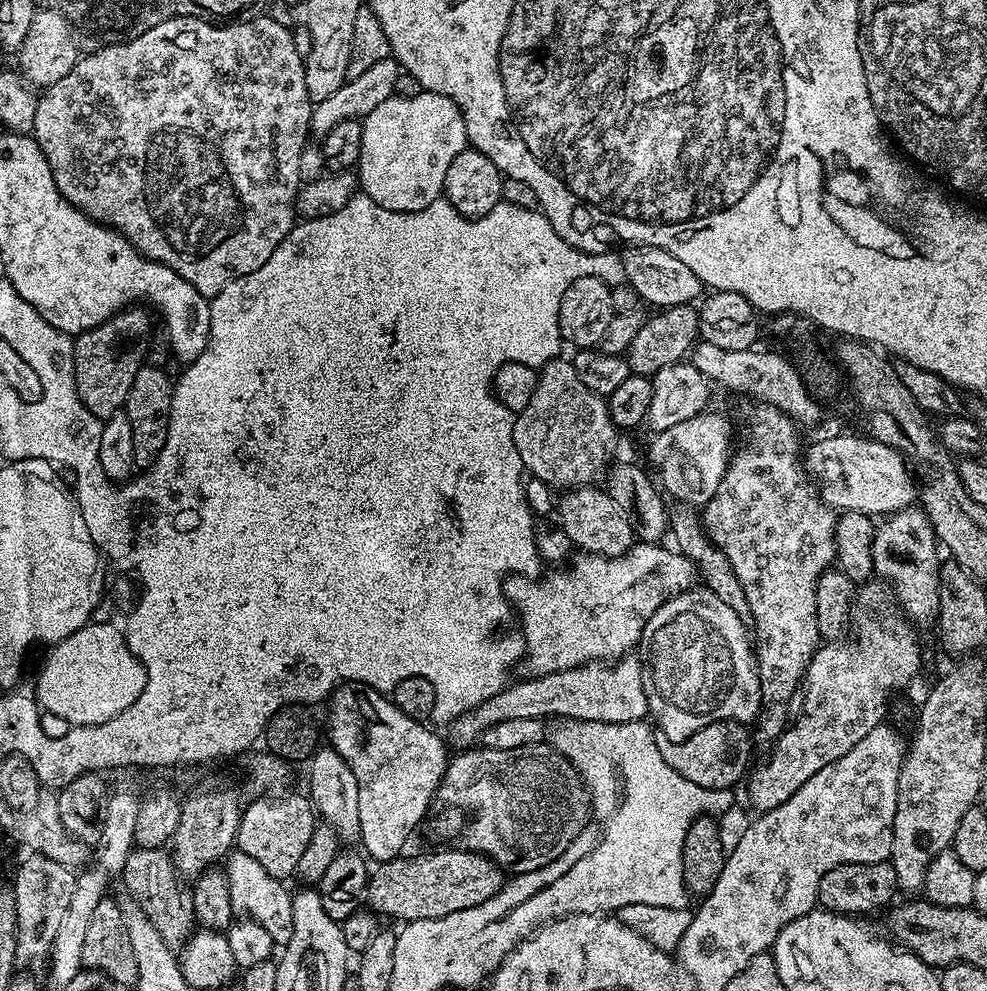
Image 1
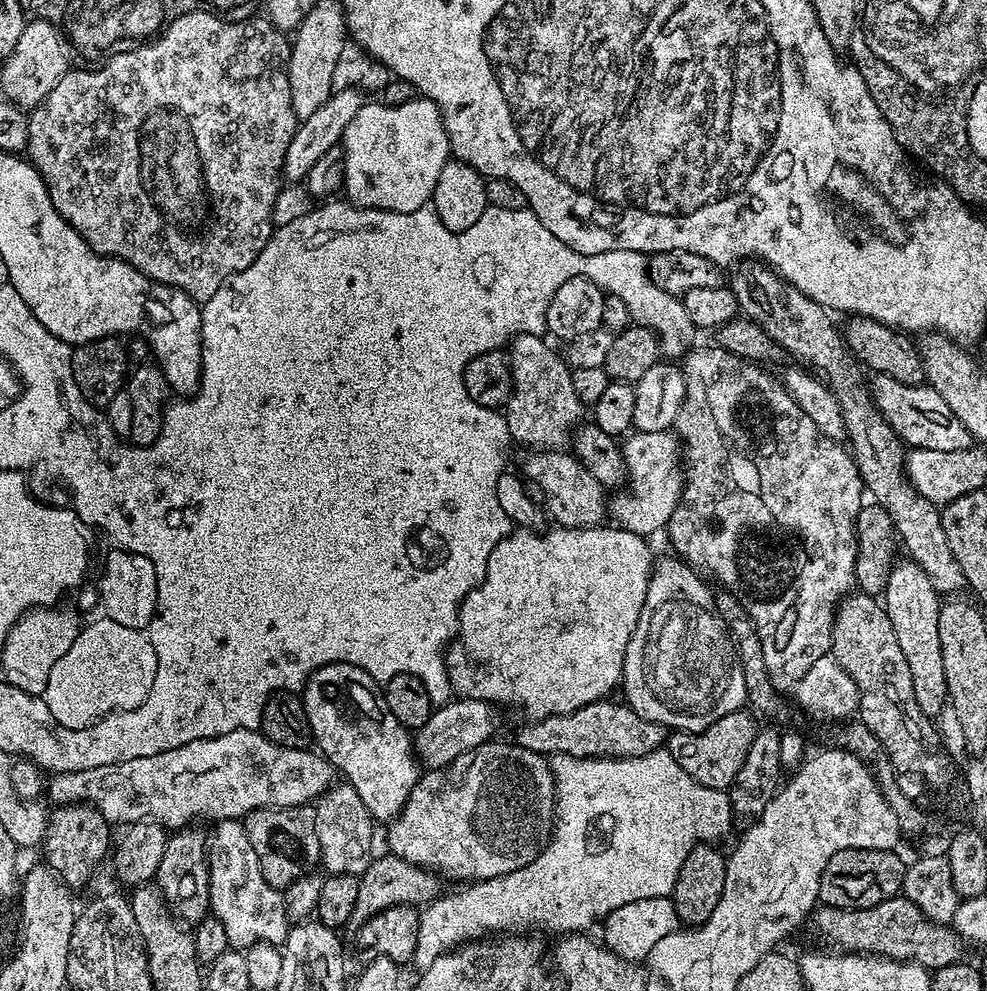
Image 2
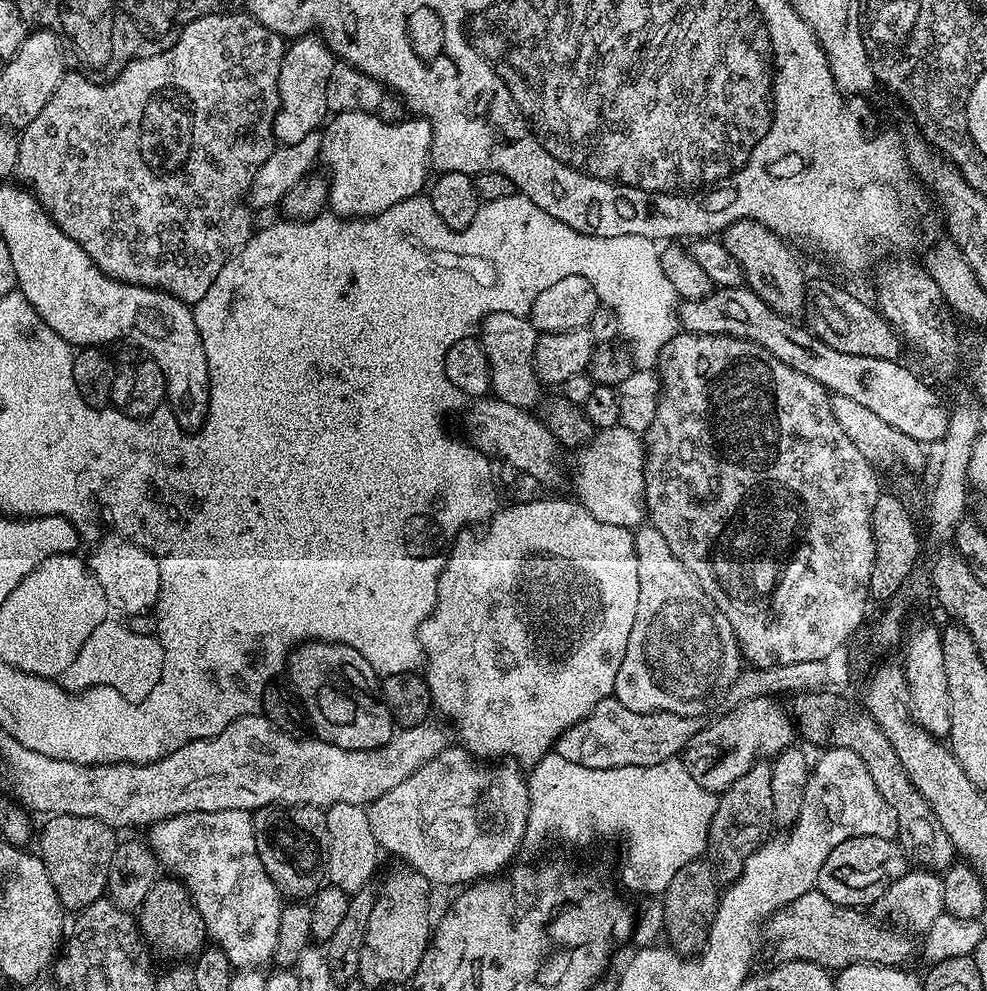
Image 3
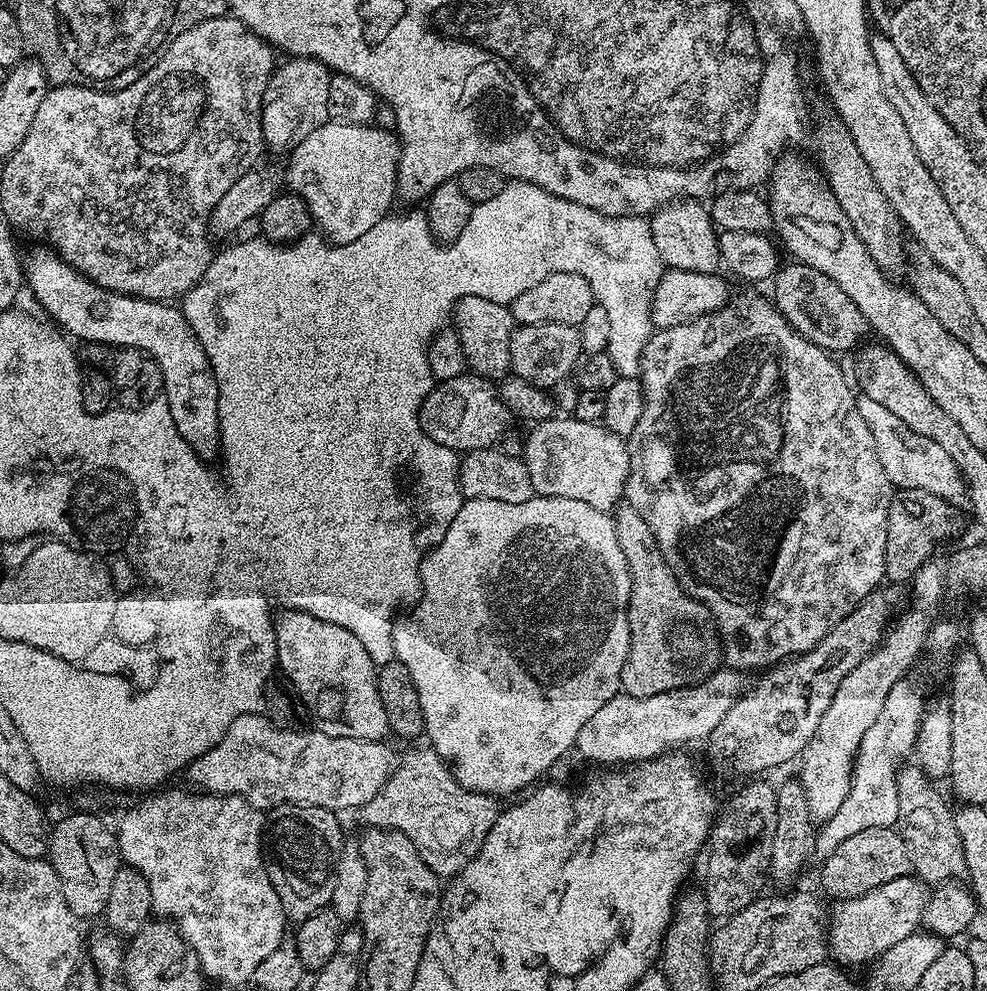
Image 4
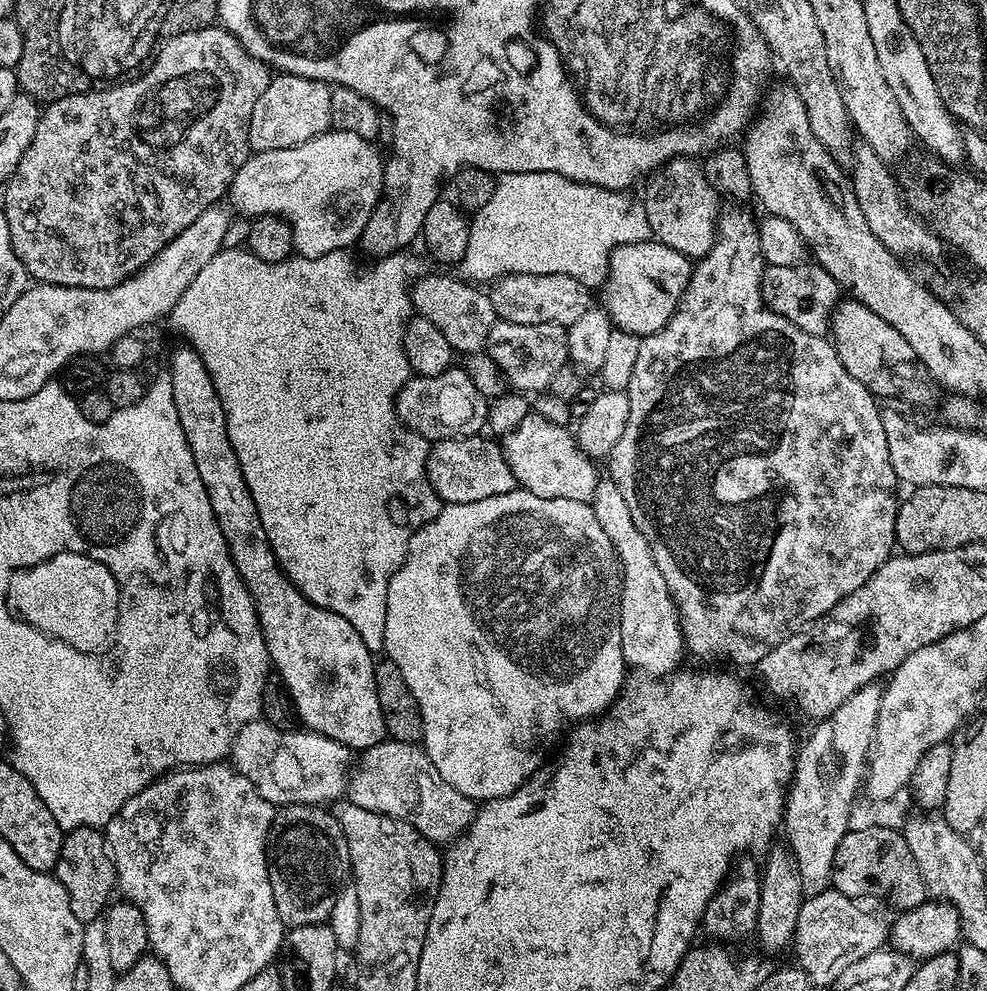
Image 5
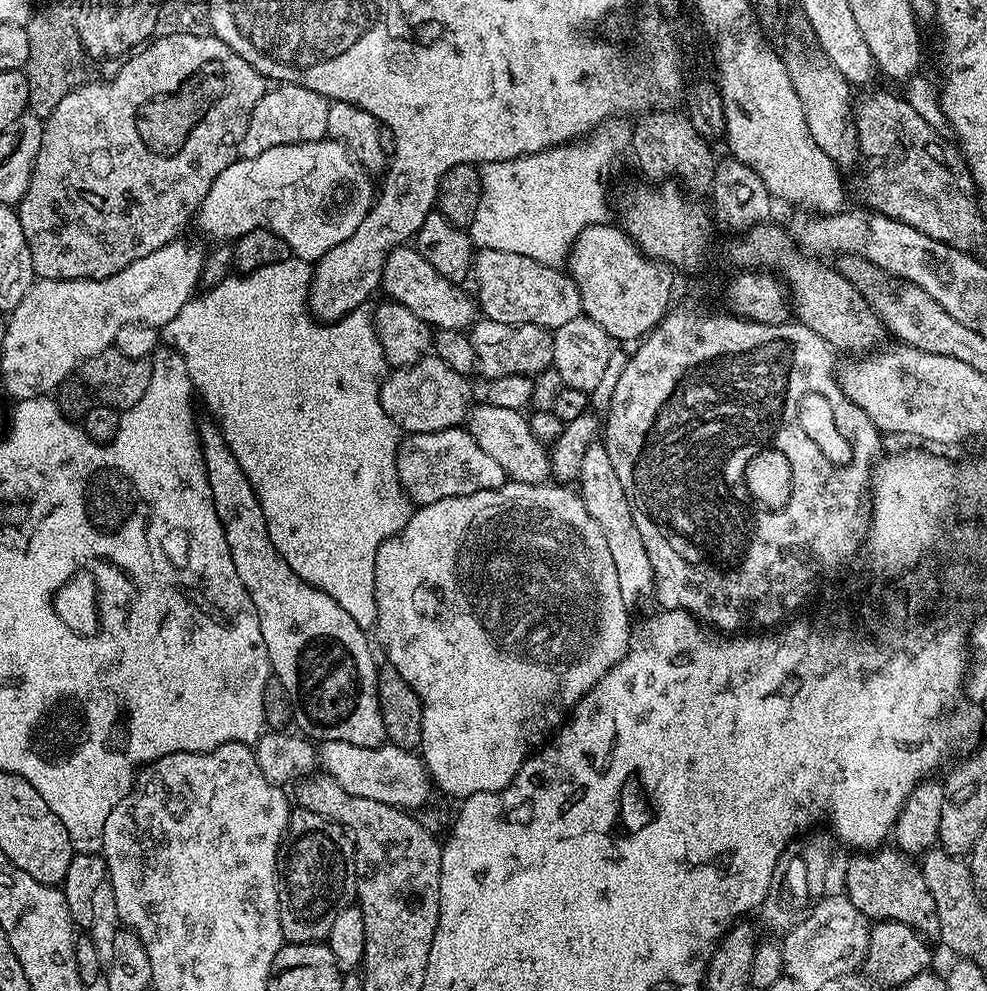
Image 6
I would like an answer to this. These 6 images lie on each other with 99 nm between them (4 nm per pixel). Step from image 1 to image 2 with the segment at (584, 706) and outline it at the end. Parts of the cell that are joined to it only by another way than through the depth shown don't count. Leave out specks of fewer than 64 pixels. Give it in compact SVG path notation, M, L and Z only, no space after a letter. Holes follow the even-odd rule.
M452 698L448 703L441 704L433 711L431 718L415 729L414 747L419 760L425 769L441 768L454 758L466 754L466 750L474 750L478 746L489 743L496 732L496 723L500 716L497 705L487 700L469 700L467 698Z

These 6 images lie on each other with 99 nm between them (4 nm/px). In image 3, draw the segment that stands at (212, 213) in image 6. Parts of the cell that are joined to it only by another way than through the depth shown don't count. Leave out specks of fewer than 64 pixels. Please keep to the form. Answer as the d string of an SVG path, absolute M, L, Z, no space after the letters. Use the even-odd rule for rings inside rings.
M374 112L335 113L320 137L319 159L328 167L328 208L349 218L382 214L425 191L431 158L432 131L425 120L405 118L387 124Z

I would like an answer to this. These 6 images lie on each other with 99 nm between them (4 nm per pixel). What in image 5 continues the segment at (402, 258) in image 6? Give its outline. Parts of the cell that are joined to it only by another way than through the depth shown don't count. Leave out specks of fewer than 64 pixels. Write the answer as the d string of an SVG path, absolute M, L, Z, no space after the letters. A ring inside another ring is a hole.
M421 275L412 284L410 295L415 315L426 318L446 334L453 353L467 354L481 351L487 345L490 330L497 322L492 297L487 291L479 292L475 283L467 279L455 280L452 276Z

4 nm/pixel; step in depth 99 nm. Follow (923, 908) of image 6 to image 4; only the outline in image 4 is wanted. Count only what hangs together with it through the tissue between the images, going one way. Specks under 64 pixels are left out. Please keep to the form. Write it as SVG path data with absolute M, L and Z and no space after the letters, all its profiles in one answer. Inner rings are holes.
M895 827L862 830L862 834L846 838L846 842L842 842L830 855L823 857L821 864L824 865L820 868L820 884L836 902L858 898L882 886L882 882L894 882L894 878L902 878L912 872L906 842Z

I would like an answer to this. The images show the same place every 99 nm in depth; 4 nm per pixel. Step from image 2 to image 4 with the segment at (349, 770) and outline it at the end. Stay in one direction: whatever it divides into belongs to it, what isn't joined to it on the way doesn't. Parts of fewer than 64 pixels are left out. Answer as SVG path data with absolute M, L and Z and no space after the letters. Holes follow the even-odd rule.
M284 610L275 617L276 662L283 679L289 680L305 705L313 704L320 713L315 727L321 732L338 738L362 738L363 740L384 740L389 735L386 710L382 710L382 698L378 698L376 673L378 666L366 654L366 646L358 642L350 630L324 618L314 618L309 612Z

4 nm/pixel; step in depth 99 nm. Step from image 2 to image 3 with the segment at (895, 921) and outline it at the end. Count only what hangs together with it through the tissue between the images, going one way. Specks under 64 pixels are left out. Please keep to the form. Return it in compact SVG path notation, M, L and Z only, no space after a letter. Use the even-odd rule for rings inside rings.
M813 890L802 894L802 898L794 898L794 902L790 902L786 907L780 908L770 918L770 924L772 924L772 940L776 943L776 952L779 963L785 964L786 962L814 962L818 966L829 970L839 970L841 968L849 968L851 964L887 964L889 966L904 966L907 965L907 960L912 956L912 940L907 931L901 930L899 927L893 926L891 923L879 924L872 916L867 916L867 911L859 908L847 908L846 906L838 906L838 902L830 902L830 898L826 898L826 894L822 894L819 890Z

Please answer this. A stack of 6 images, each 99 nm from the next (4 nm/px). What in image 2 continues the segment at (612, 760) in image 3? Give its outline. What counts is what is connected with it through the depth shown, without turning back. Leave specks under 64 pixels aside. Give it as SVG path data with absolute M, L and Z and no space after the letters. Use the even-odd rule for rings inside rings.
M605 698L598 700L594 704L587 704L573 712L566 714L554 714L541 720L532 720L524 722L514 736L515 743L521 744L526 750L534 750L538 755L548 758L558 754L570 754L578 758L587 756L641 756L647 752L653 752L654 749L661 747L666 740L666 729L664 725L658 722L650 722L646 718L638 718L634 710L629 708L624 702L611 704L611 699Z

